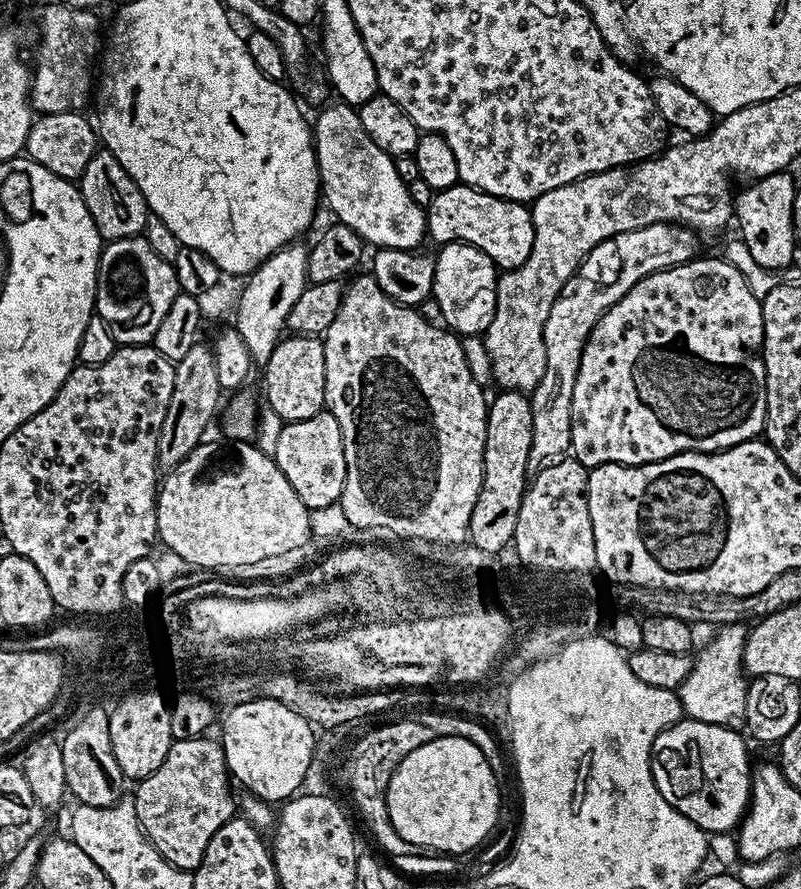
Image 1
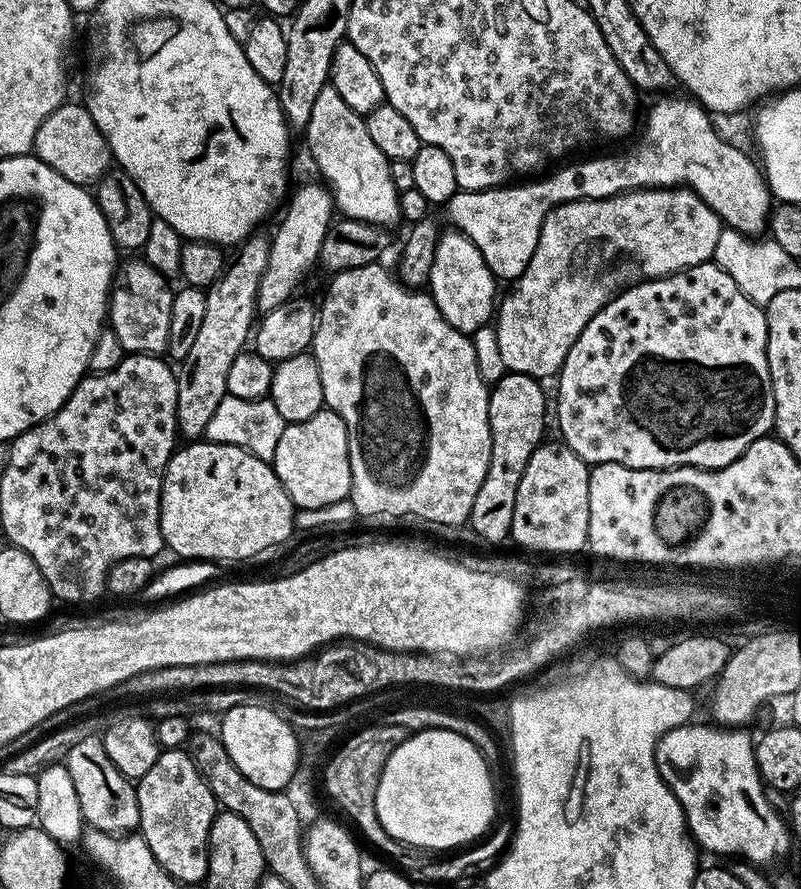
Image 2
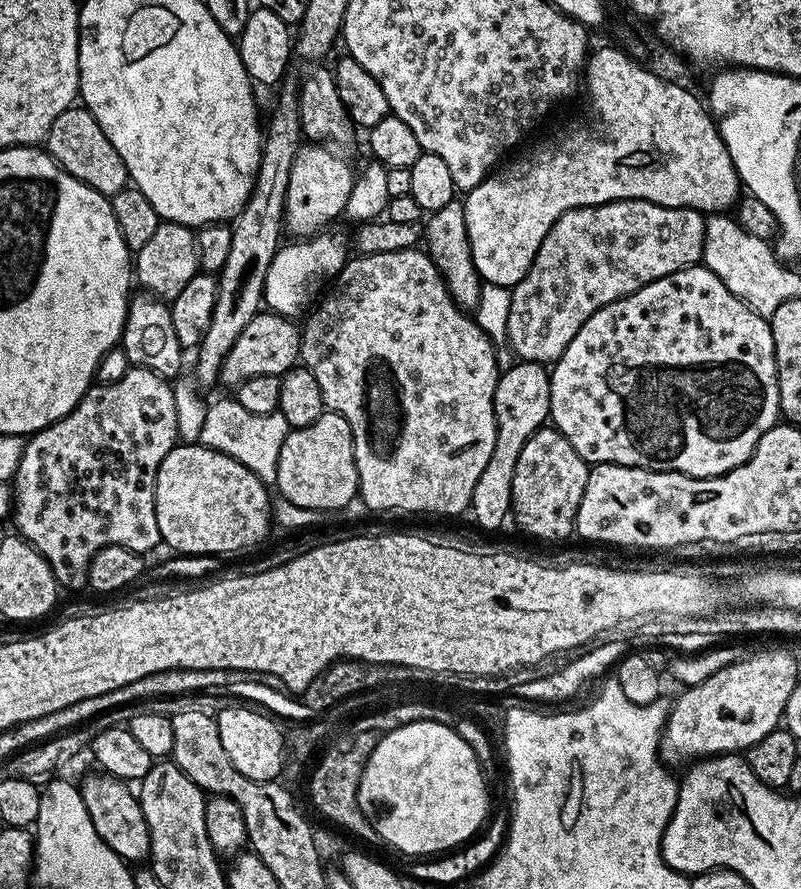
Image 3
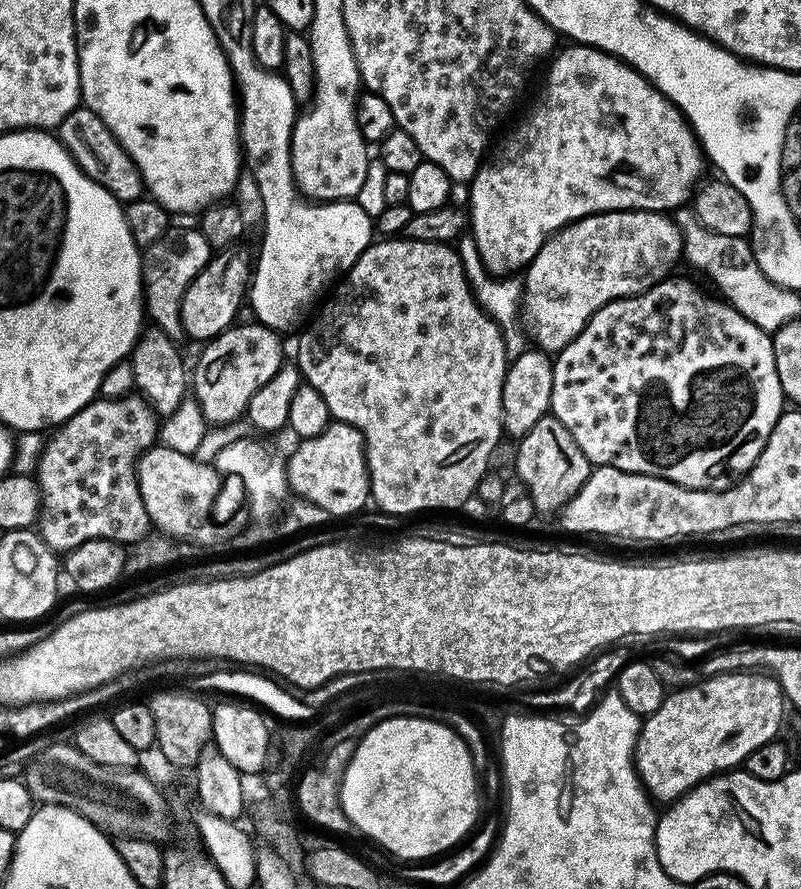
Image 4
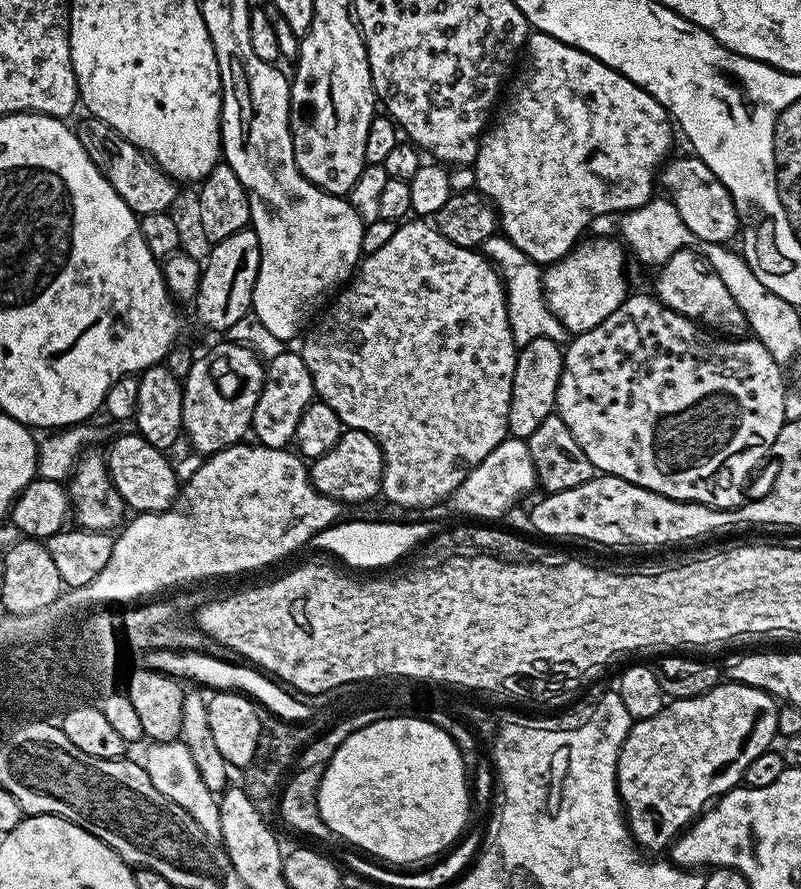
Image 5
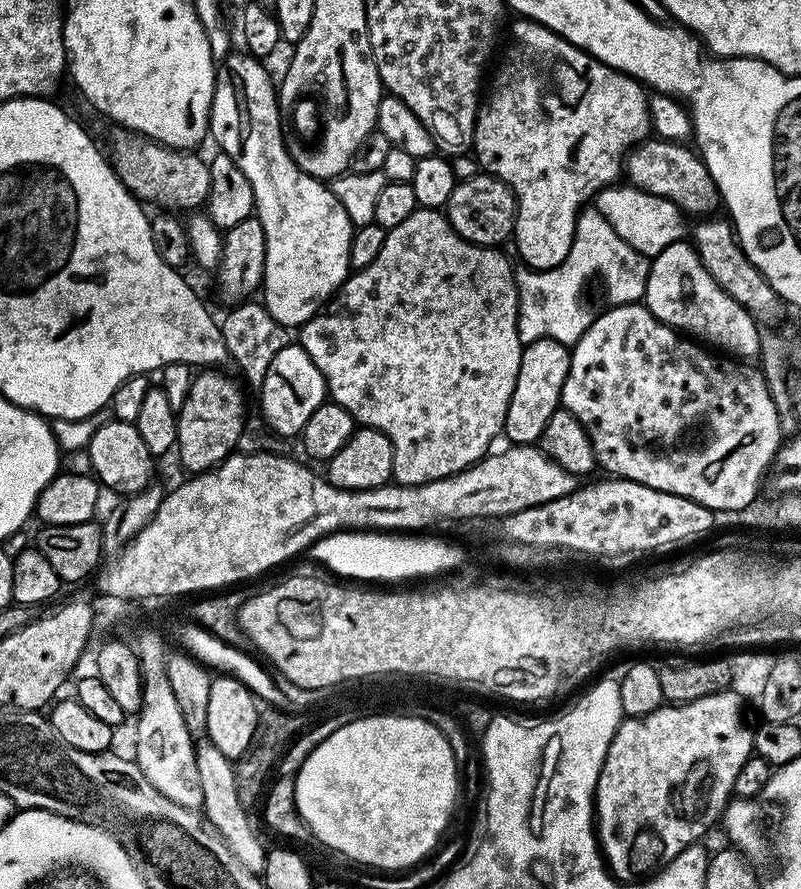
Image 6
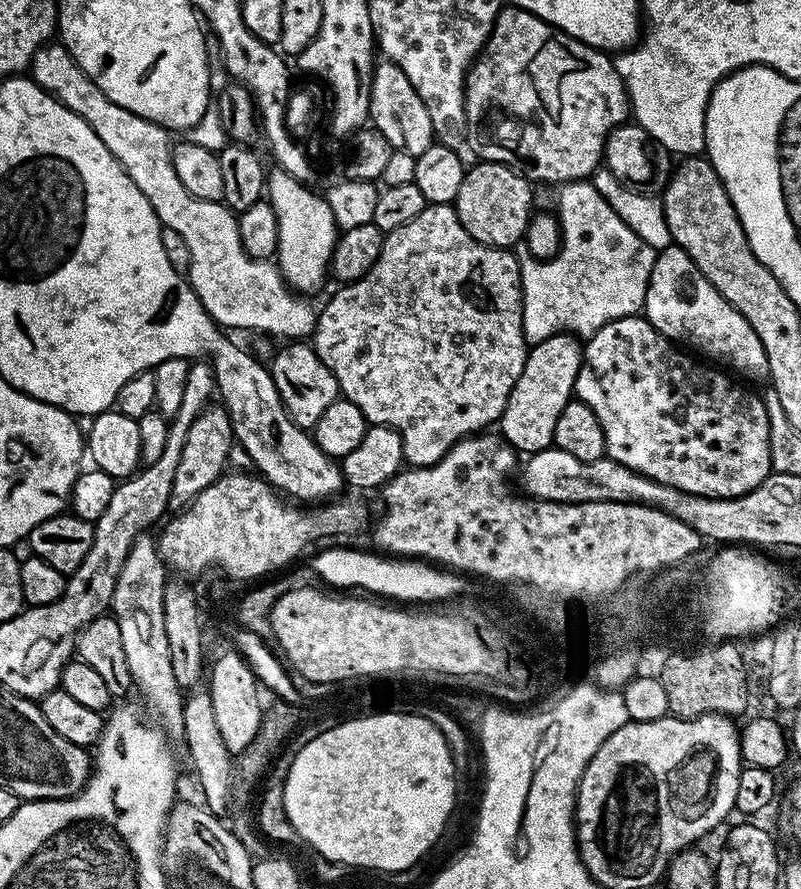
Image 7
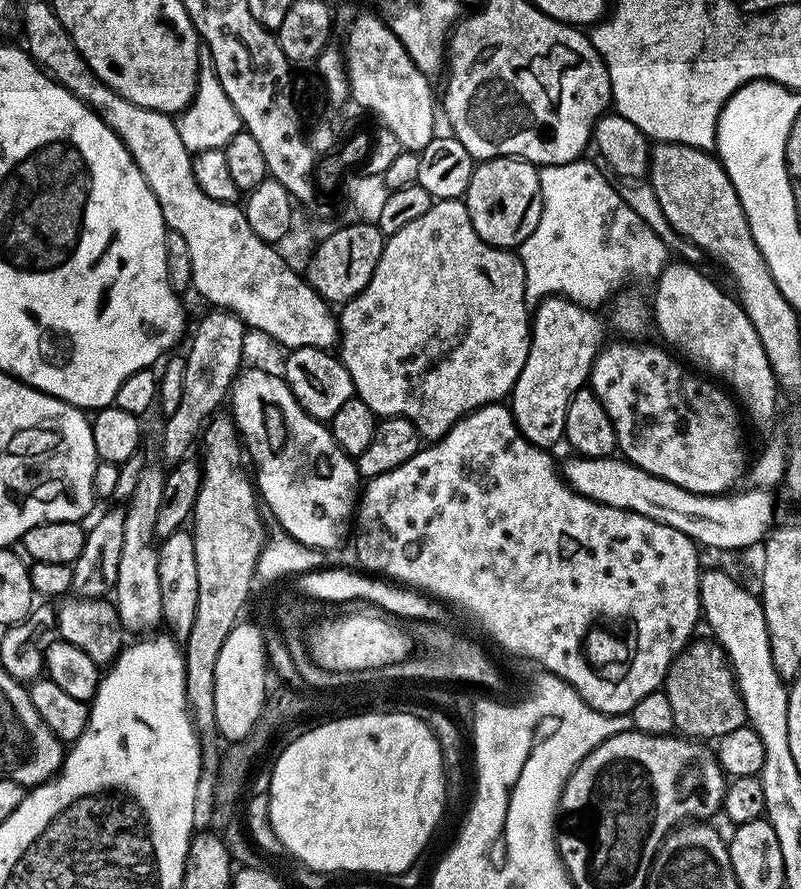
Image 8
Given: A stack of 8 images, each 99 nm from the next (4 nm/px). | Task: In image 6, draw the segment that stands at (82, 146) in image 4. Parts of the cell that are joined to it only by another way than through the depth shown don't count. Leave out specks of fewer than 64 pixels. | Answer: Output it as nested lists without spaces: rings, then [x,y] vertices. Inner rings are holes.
[[[113,127],[113,132],[108,136],[108,144],[112,147],[110,151],[110,163],[116,172],[117,178],[132,191],[133,196],[141,202],[149,205],[161,204],[164,210],[180,210],[176,208],[192,208],[188,210],[200,210],[207,205],[208,195],[210,194],[210,170],[209,161],[203,160],[192,150],[183,148],[167,148],[164,144],[157,144],[147,138],[139,138],[137,135],[119,127]]]

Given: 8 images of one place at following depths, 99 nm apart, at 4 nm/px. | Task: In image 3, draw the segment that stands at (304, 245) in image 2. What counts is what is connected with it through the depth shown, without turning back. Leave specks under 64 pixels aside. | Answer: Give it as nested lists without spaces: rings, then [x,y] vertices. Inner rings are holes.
[[[308,142],[300,149],[300,153],[294,158],[294,166],[290,166],[290,186],[288,187],[288,197],[284,207],[284,222],[289,233],[296,238],[307,238],[317,235],[321,231],[323,224],[328,224],[331,220],[341,219],[342,213],[347,206],[347,199],[350,196],[351,188],[355,184],[357,173],[352,172],[352,168],[339,156],[331,147],[320,142]]]

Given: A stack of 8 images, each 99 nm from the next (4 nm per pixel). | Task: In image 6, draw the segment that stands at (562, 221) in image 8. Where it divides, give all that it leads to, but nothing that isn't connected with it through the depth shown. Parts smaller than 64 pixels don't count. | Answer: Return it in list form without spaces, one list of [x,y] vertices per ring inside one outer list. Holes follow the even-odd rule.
[[[585,207],[576,219],[570,254],[566,254],[566,258],[558,266],[533,270],[523,262],[515,265],[516,285],[520,295],[518,330],[521,345],[533,344],[535,340],[557,340],[569,346],[578,343],[594,319],[594,312],[588,309],[587,302],[580,300],[588,288],[588,283],[595,276],[600,276],[601,282],[604,283],[604,292],[608,295],[609,305],[634,304],[643,301],[649,263],[649,257],[639,253],[625,239],[620,238],[614,227],[610,226],[596,207]]]

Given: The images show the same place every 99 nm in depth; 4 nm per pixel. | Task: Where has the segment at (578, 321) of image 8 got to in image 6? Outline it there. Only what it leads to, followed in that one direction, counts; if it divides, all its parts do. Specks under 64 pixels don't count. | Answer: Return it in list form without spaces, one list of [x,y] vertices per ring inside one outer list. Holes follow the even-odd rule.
[[[535,340],[533,344],[523,345],[514,394],[504,419],[503,435],[512,439],[509,441],[519,441],[522,444],[539,441],[546,422],[550,422],[550,414],[561,407],[560,395],[570,370],[571,357],[569,345],[557,340]]]

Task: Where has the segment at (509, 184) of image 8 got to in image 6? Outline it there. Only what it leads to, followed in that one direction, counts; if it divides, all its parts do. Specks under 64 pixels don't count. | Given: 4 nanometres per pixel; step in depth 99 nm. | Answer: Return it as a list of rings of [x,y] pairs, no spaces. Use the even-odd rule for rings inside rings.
[[[477,174],[459,181],[450,194],[446,215],[452,229],[466,242],[480,244],[484,248],[503,245],[503,240],[516,230],[516,195],[512,188],[497,176]]]

